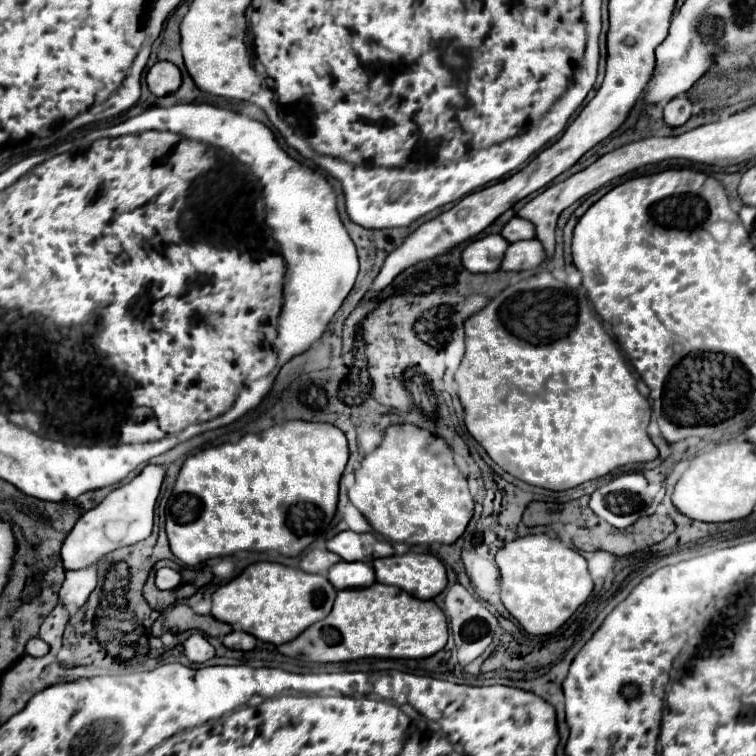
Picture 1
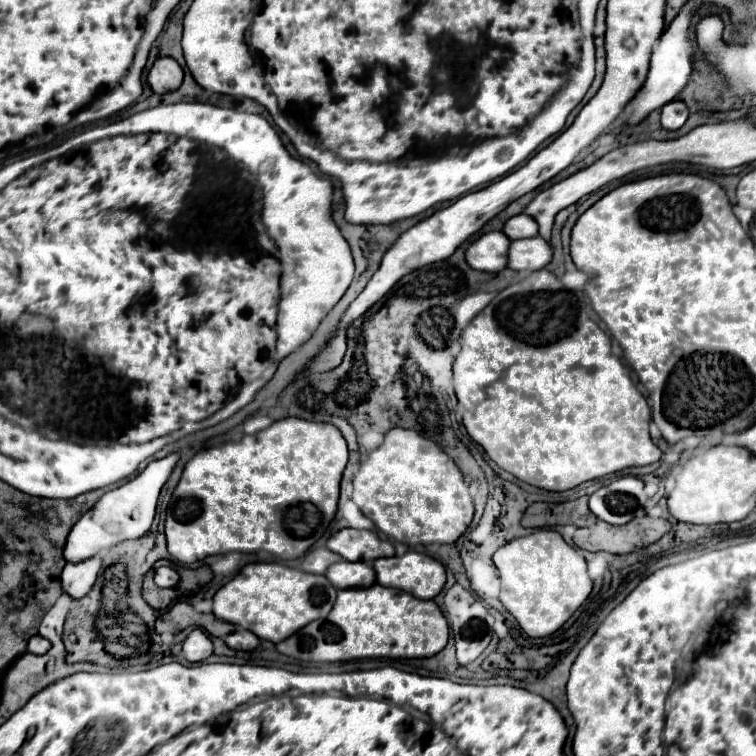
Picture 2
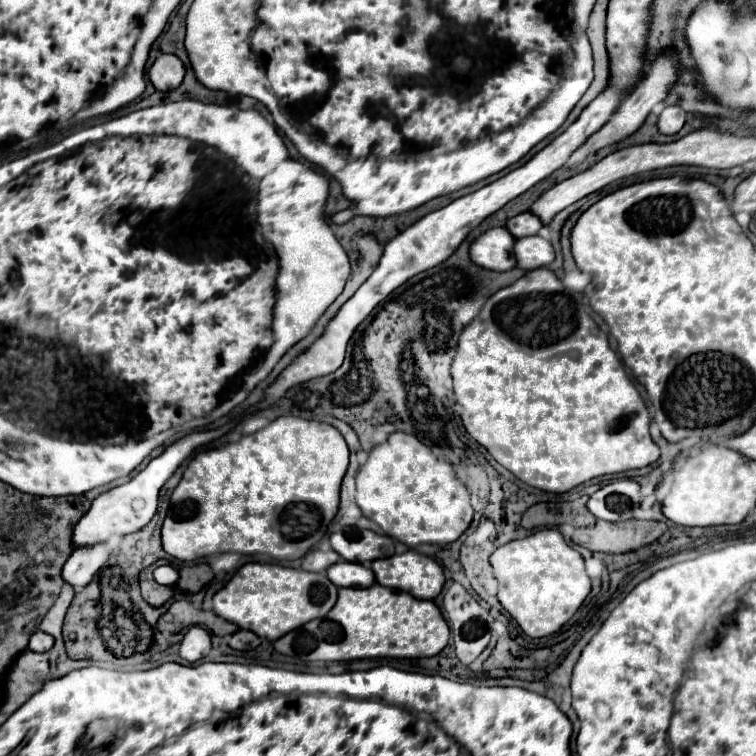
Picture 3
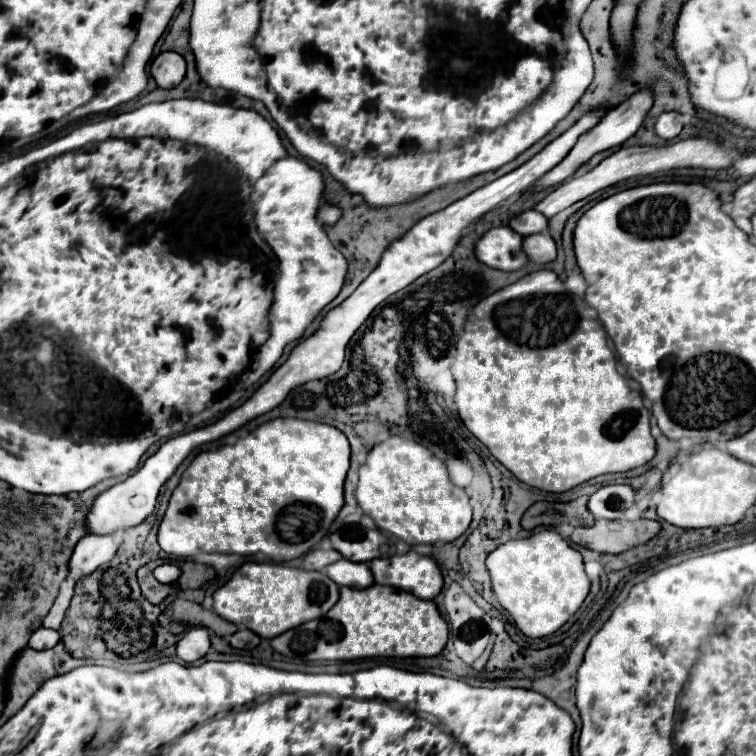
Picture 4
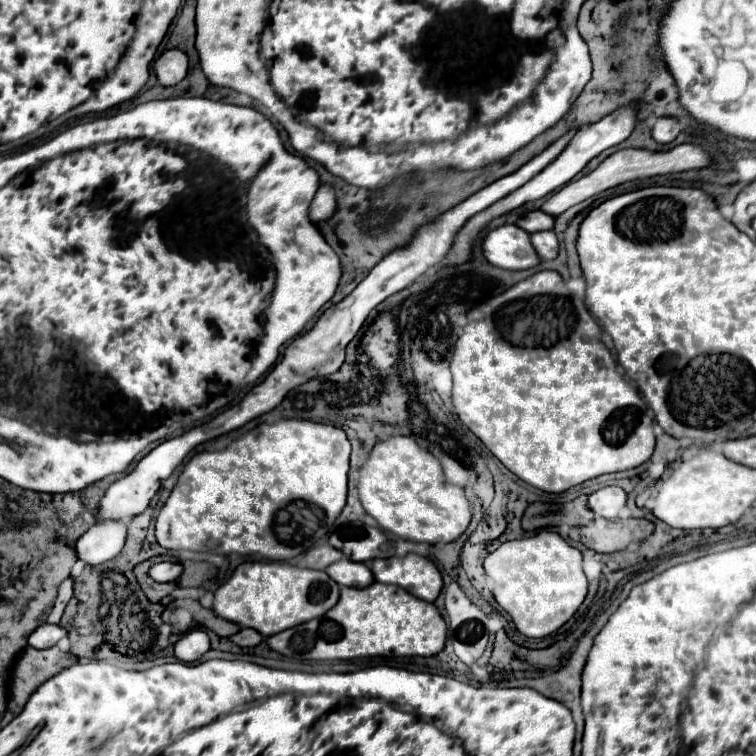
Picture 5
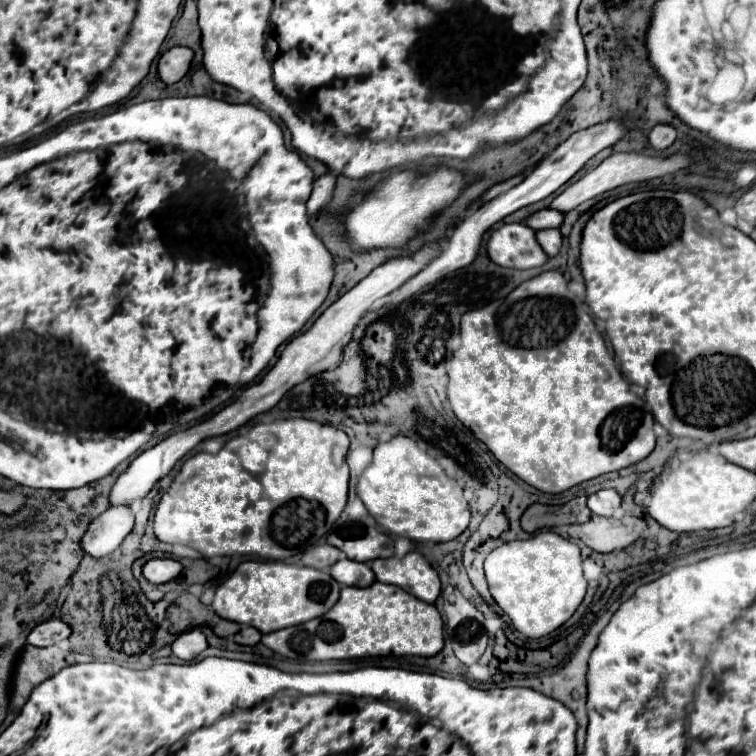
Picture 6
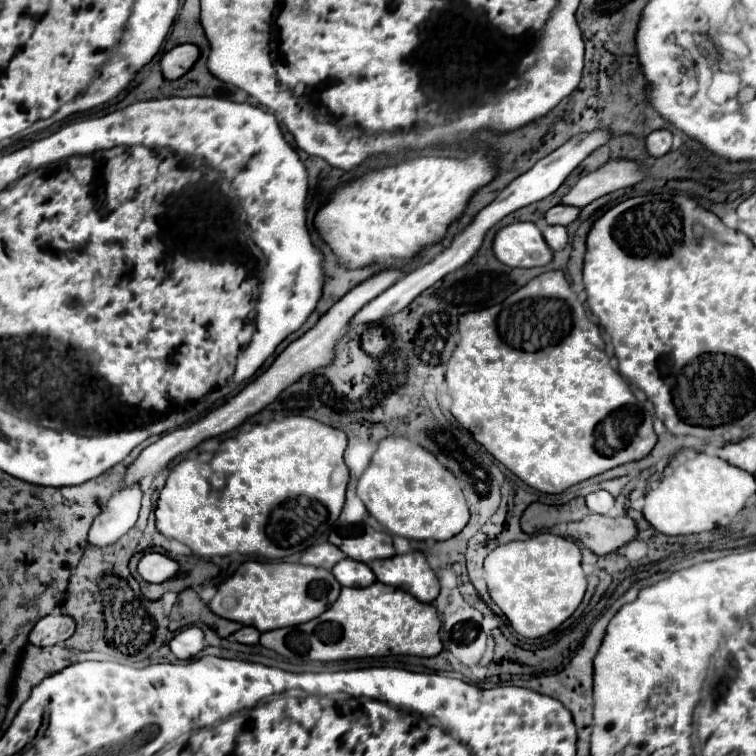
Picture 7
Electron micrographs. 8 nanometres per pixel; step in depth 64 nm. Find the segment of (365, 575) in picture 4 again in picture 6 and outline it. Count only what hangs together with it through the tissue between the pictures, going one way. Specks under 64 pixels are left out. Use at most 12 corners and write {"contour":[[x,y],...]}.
{"contour":[[338,560],[330,576],[342,586],[366,588],[376,580],[368,564]]}

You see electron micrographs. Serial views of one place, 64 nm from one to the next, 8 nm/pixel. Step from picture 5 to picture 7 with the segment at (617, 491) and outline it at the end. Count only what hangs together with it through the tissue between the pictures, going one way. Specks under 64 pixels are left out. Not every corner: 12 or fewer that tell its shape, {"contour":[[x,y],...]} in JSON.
{"contour":[[606,490],[586,496],[590,512],[608,514],[614,496]]}

